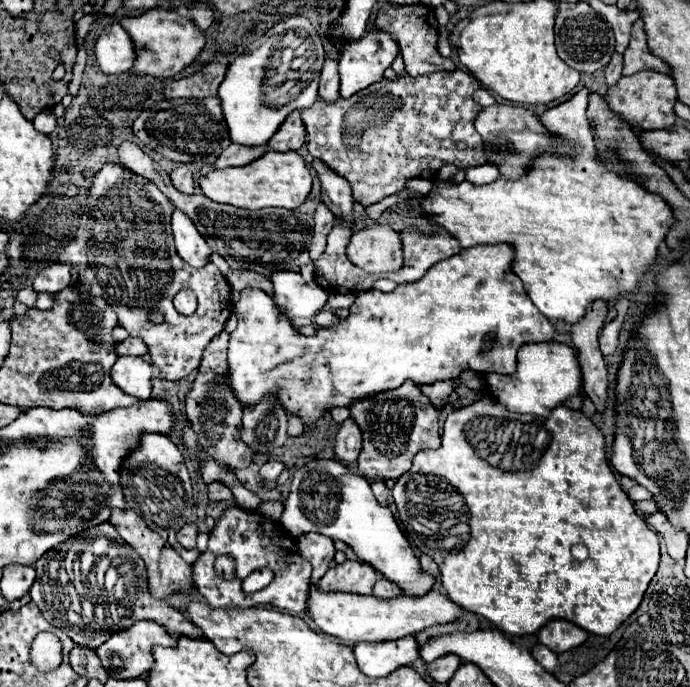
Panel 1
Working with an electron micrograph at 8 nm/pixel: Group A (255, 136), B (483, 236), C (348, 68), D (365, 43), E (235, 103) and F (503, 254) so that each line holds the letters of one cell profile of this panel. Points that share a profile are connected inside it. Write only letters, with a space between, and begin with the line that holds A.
A E
B
C D
F

